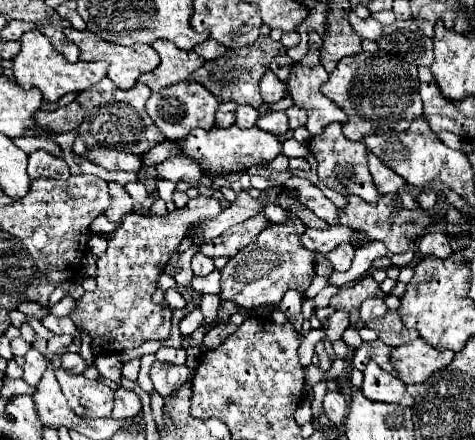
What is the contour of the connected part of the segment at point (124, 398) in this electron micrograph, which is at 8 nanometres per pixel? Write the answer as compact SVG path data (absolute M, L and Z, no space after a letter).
M123 387L115 391L115 407L111 413L111 419L129 419L135 417L135 413L141 411L141 399Z

